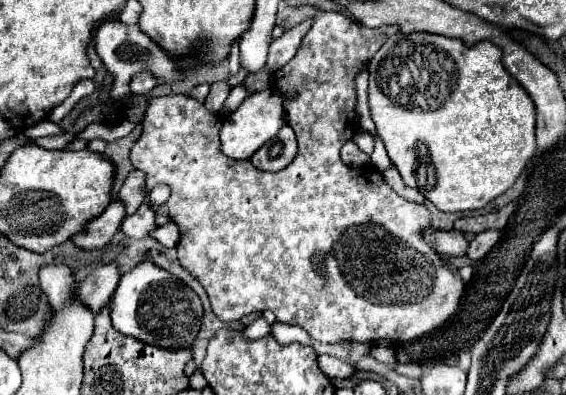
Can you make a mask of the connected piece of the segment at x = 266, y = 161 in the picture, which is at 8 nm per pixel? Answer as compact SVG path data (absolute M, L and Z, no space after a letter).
M283 124L279 134L273 140L265 142L265 146L255 152L251 164L263 172L279 172L281 168L291 164L295 154L297 154L295 132L289 124Z

